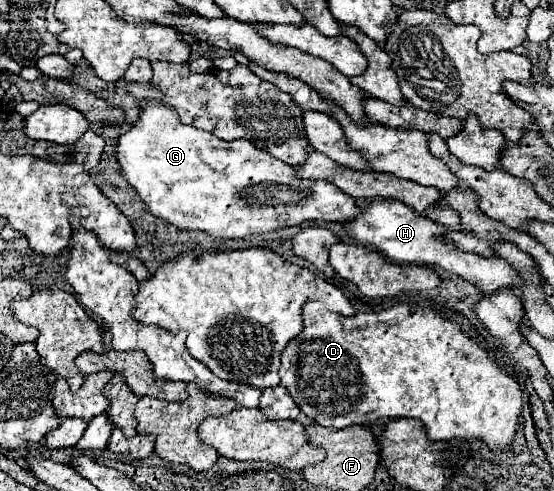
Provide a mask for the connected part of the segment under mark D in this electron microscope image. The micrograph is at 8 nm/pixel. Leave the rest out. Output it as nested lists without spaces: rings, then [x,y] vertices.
[[[309,301],[303,307],[303,325],[303,331],[283,351],[279,377],[301,411],[319,425],[345,429],[367,425],[381,417],[411,417],[425,425],[431,441],[479,439],[495,453],[507,453],[511,449],[523,411],[519,383],[499,369],[491,351],[461,331],[459,323],[441,317],[431,307],[415,307],[409,303],[379,313],[341,317],[327,311],[321,301]]]

